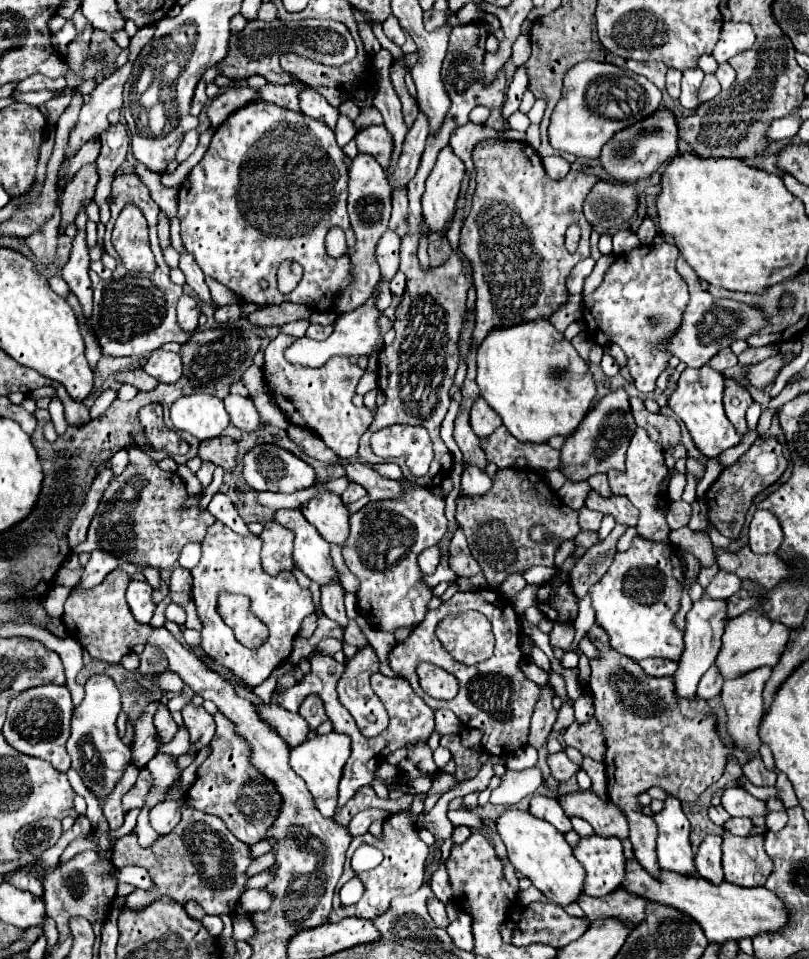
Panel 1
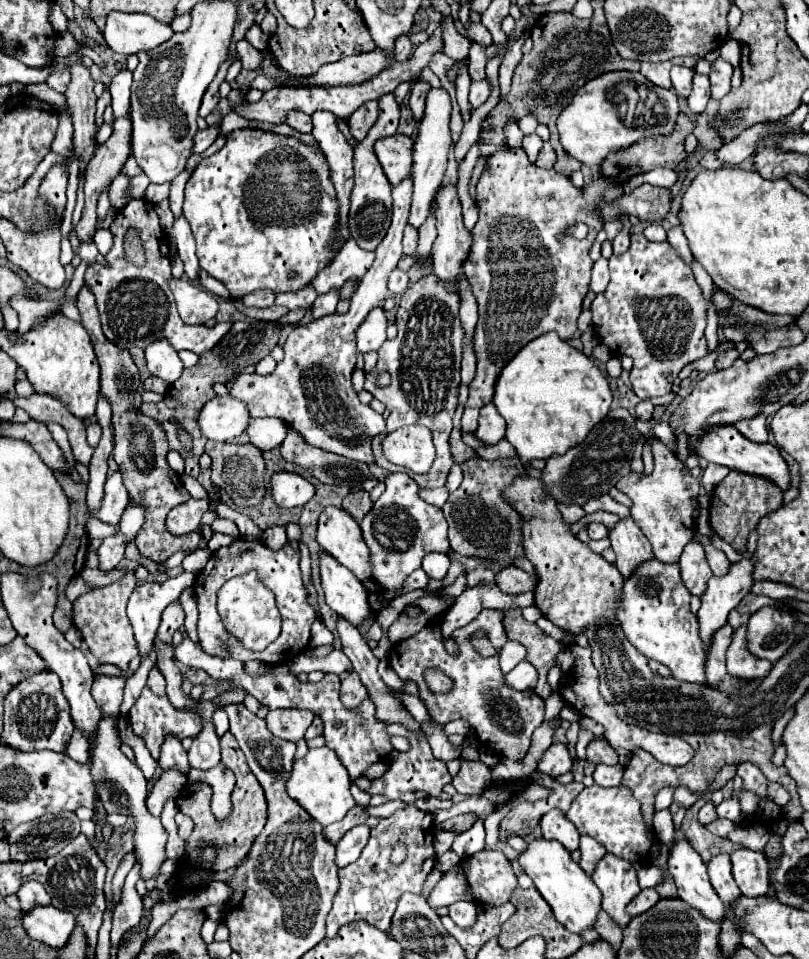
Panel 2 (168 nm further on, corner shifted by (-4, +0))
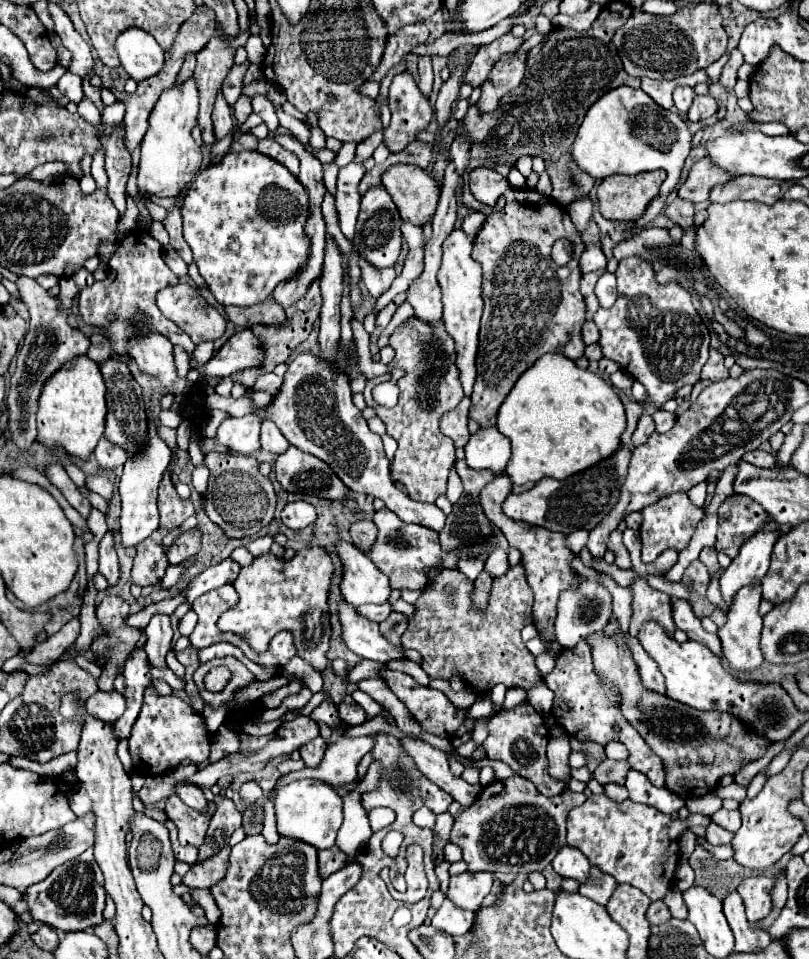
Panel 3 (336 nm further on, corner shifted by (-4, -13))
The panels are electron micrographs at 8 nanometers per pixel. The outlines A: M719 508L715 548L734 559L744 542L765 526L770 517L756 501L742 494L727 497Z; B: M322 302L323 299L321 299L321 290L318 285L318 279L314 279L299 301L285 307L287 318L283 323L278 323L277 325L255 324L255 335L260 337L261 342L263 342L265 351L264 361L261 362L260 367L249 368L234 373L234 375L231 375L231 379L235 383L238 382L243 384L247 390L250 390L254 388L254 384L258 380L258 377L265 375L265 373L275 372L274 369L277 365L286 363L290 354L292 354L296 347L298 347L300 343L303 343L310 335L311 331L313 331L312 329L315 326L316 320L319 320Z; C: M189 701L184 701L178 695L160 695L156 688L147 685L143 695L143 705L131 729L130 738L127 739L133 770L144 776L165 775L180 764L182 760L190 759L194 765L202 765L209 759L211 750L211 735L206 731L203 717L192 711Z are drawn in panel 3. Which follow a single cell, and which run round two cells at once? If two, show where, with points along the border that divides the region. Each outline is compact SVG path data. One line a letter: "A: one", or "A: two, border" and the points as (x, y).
A: one
B: one
C: one

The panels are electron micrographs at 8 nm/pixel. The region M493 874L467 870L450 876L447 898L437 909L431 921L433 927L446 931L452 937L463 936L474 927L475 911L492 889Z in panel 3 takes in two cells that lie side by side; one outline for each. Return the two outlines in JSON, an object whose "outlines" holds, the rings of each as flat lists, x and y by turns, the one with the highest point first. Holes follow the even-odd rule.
{"outlines":[[[467,870,460,875,450,876,450,887,446,897,457,907,475,912,482,905,484,897,491,892,492,883,492,873,472,873]],[[448,900,443,901,431,921,433,927,446,931,452,937,463,936,474,927,475,912,457,907]]]}

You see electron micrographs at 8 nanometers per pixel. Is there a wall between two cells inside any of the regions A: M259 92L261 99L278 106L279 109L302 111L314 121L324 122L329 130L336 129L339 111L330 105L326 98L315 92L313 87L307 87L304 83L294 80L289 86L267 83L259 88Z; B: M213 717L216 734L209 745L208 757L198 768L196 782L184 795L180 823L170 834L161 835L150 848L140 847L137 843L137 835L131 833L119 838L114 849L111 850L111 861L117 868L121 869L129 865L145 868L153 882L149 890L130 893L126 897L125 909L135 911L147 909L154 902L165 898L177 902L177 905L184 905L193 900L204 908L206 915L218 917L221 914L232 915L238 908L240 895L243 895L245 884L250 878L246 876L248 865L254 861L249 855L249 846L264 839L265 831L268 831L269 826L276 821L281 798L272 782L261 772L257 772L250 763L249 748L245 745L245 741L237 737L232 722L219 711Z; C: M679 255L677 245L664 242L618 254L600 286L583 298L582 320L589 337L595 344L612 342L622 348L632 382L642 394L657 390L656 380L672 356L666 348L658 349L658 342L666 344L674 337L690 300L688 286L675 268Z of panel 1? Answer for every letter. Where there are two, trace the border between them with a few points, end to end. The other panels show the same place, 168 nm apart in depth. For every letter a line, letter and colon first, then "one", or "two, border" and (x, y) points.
A: two, border (293, 83), (300, 91), (298, 97), (301, 110)
B: two, border (184, 805), (200, 812), (216, 815), (239, 839), (249, 845)
C: one

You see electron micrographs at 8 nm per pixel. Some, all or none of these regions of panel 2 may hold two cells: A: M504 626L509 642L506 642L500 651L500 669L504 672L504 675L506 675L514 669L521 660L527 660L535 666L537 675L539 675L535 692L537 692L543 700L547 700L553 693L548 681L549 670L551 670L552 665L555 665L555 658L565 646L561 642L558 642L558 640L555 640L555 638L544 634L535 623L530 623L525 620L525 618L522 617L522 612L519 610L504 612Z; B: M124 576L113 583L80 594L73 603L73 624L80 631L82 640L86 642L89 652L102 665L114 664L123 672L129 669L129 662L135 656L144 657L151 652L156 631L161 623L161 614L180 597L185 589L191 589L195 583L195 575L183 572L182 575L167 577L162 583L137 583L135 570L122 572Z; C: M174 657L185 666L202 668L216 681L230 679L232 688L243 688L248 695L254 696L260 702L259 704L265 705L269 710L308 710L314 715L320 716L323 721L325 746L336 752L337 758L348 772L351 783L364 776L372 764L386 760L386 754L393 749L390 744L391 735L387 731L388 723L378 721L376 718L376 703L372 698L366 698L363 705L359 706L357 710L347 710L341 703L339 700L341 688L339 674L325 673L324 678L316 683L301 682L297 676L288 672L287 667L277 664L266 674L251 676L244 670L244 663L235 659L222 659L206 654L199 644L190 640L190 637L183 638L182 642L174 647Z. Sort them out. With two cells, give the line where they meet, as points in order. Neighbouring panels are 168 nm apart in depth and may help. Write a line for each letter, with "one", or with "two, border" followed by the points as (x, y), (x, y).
A: two, border (509, 641), (517, 640), (524, 647), (526, 650), (525, 659)
B: two, border (137, 583), (130, 592), (126, 604), (126, 614), (139, 655)
C: one

